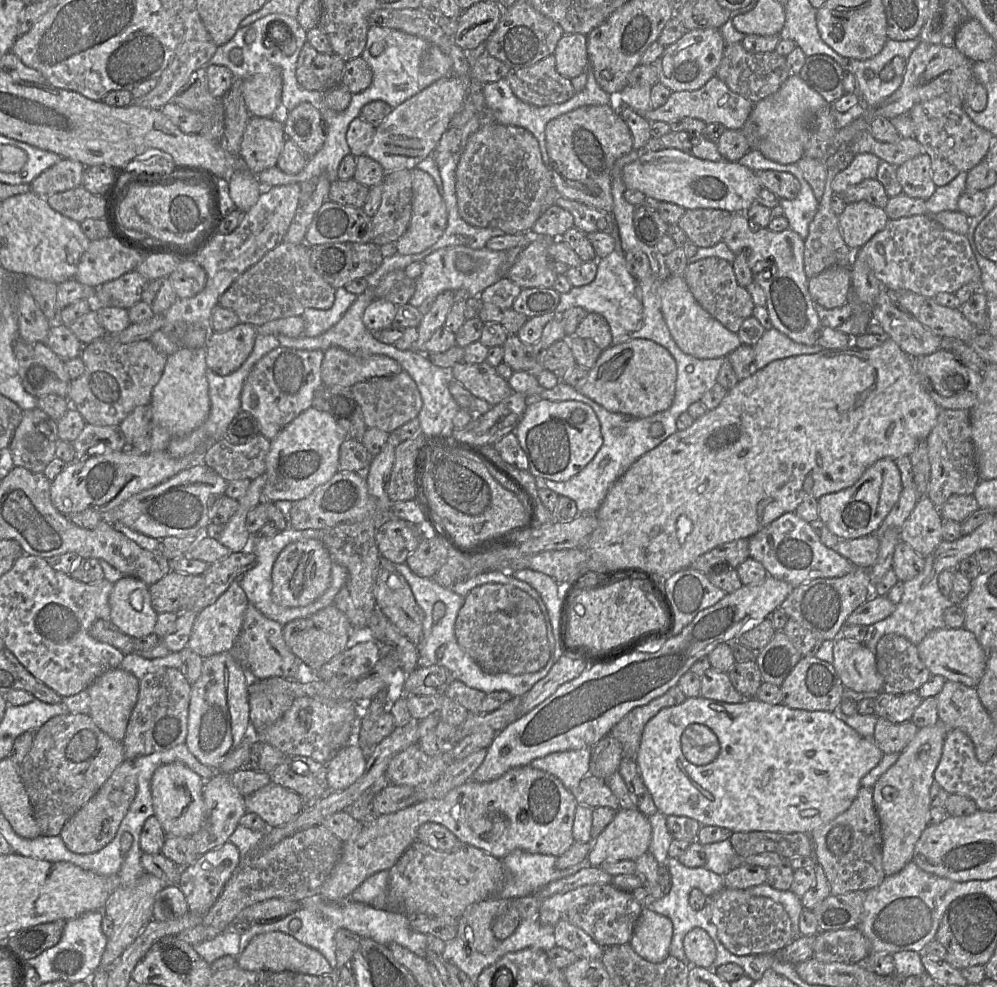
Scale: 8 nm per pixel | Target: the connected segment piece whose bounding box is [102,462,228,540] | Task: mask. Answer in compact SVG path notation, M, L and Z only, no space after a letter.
M199 462L153 488L134 494L115 509L103 513L103 521L110 525L120 522L134 531L158 540L170 536L203 535L209 524L209 509L216 498L225 494L227 483L219 474Z

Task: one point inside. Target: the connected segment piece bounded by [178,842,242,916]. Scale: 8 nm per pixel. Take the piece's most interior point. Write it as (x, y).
(202, 882)

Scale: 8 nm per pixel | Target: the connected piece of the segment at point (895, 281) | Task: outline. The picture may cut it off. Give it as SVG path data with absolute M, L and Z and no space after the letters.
M927 214L904 217L887 222L885 228L877 232L866 244L854 251L853 259L864 260L876 278L890 293L908 290L916 294L934 298L942 292L957 292L965 284L976 284L980 289L981 270L966 235L944 228Z

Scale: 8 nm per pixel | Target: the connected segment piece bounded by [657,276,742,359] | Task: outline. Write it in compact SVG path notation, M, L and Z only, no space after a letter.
M669 276L665 280L658 280L657 292L670 334L684 353L698 359L726 358L742 345L736 333L730 332L696 301L684 276Z

